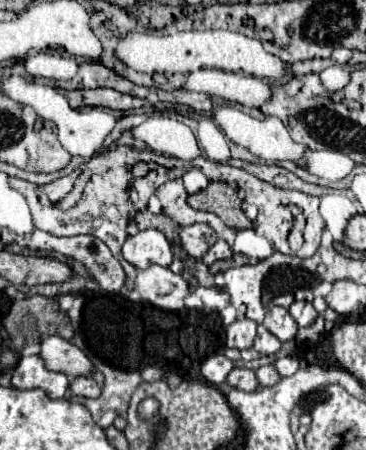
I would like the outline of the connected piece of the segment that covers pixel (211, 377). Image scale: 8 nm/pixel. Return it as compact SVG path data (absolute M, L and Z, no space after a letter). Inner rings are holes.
M215 354L215 356L209 356L203 364L201 364L201 374L205 376L205 380L209 384L221 384L227 374L233 370L233 362L223 356L223 354Z

